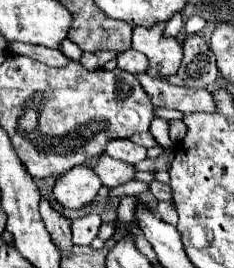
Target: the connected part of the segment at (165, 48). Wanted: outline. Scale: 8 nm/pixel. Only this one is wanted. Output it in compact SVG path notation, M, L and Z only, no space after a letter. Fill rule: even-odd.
M163 24L153 26L153 28L133 30L131 48L147 56L149 72L161 78L177 74L183 50L175 38L163 38Z

